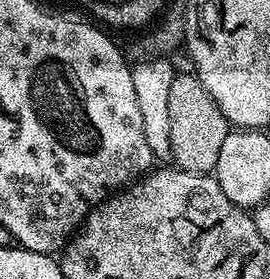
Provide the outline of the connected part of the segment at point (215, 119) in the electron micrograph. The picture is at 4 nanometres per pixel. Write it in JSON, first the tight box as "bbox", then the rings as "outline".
{"bbox":[169,72,229,174],"outline":[[[176,72],[173,83],[169,83],[169,147],[171,148],[170,160],[178,168],[190,173],[210,174],[217,163],[217,155],[221,155],[221,143],[225,143],[229,126],[225,115],[213,103],[213,95],[205,91],[205,83],[196,77],[194,72]]]}

